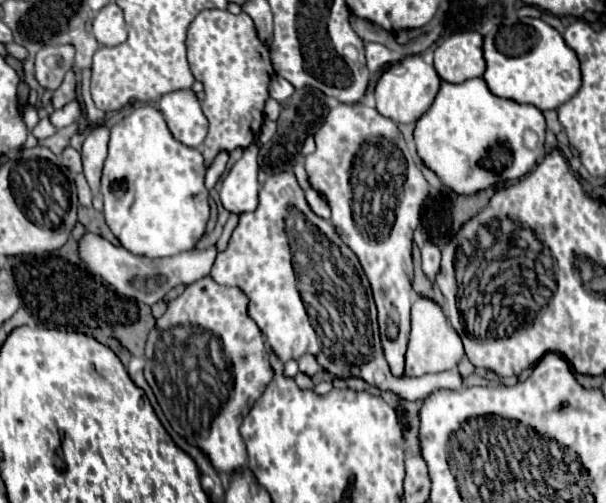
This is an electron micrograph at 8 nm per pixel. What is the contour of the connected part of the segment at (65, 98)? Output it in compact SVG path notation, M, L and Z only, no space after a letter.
M69 71L63 79L63 83L55 89L53 93L53 107L55 109L61 109L63 105L71 103L75 99L75 87L77 87L77 81L75 81L75 73Z

